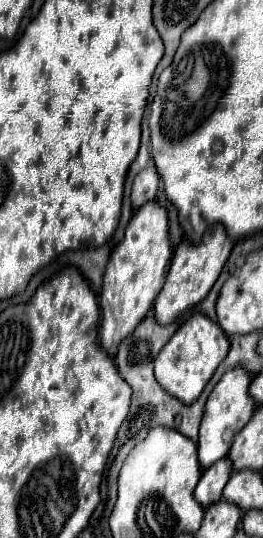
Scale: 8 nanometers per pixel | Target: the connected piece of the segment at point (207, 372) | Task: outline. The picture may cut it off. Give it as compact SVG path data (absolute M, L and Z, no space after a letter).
M194 314L164 344L162 352L154 362L154 376L170 396L178 398L182 404L192 404L200 396L208 380L212 378L218 364L226 358L228 348L230 348L230 340L222 332L222 328L216 322L212 322L208 316Z

